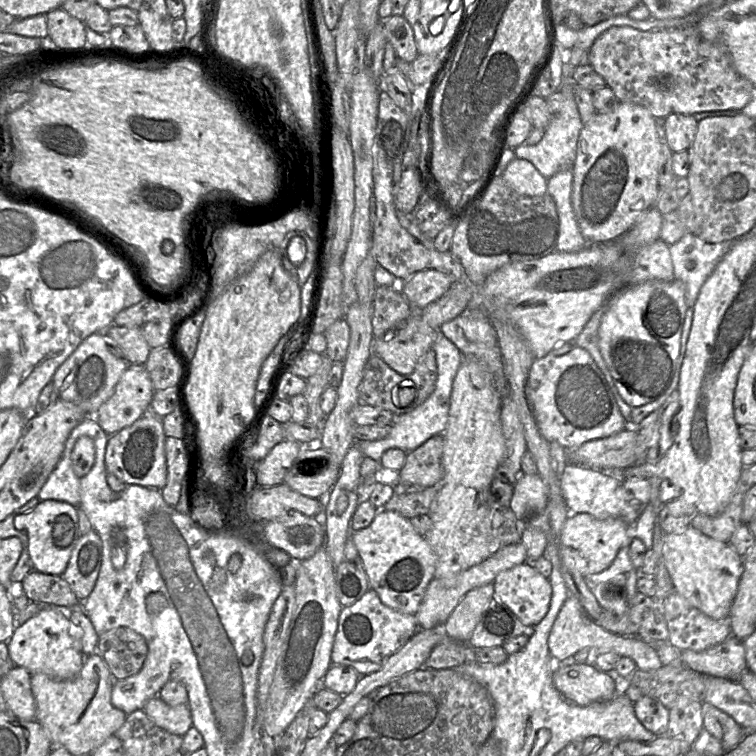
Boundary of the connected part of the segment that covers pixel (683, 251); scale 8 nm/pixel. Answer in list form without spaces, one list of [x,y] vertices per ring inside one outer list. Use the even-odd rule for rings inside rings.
[[[685,233],[678,242],[669,245],[674,278],[685,287],[688,307],[694,307],[702,285],[731,249],[733,243],[733,240],[707,243],[692,233]],[[689,261],[694,263],[692,270],[686,267]]]

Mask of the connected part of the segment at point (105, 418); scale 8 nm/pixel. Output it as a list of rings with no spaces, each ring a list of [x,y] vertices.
[[[130,364],[116,384],[112,395],[94,415],[87,417],[94,417],[107,435],[113,435],[132,425],[150,409],[153,394],[153,384],[145,366]]]

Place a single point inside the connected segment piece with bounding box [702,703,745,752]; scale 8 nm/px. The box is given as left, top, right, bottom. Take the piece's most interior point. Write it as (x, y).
(722, 726)

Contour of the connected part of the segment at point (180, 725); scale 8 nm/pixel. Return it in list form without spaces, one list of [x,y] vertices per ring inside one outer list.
[[[156,696],[145,704],[143,710],[158,727],[169,733],[183,736],[192,727],[188,705],[169,706]]]

